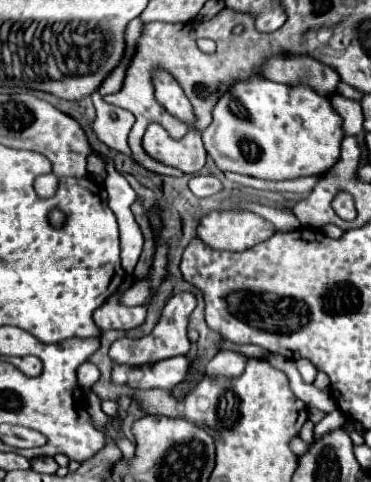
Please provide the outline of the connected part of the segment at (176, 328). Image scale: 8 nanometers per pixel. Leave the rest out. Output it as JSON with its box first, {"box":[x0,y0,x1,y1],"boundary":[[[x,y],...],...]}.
{"box":[110,291,196,367],"boundary":[[[182,291],[182,293],[174,295],[168,301],[168,305],[164,307],[162,319],[156,325],[156,329],[150,335],[140,337],[140,339],[122,337],[122,339],[114,341],[112,347],[110,347],[110,359],[114,363],[118,363],[118,365],[134,365],[134,367],[140,367],[140,365],[156,363],[156,361],[170,359],[170,357],[176,357],[176,355],[186,355],[188,349],[190,349],[190,341],[188,341],[188,335],[186,335],[186,325],[188,325],[188,315],[192,313],[194,307],[196,307],[194,293]]]}

